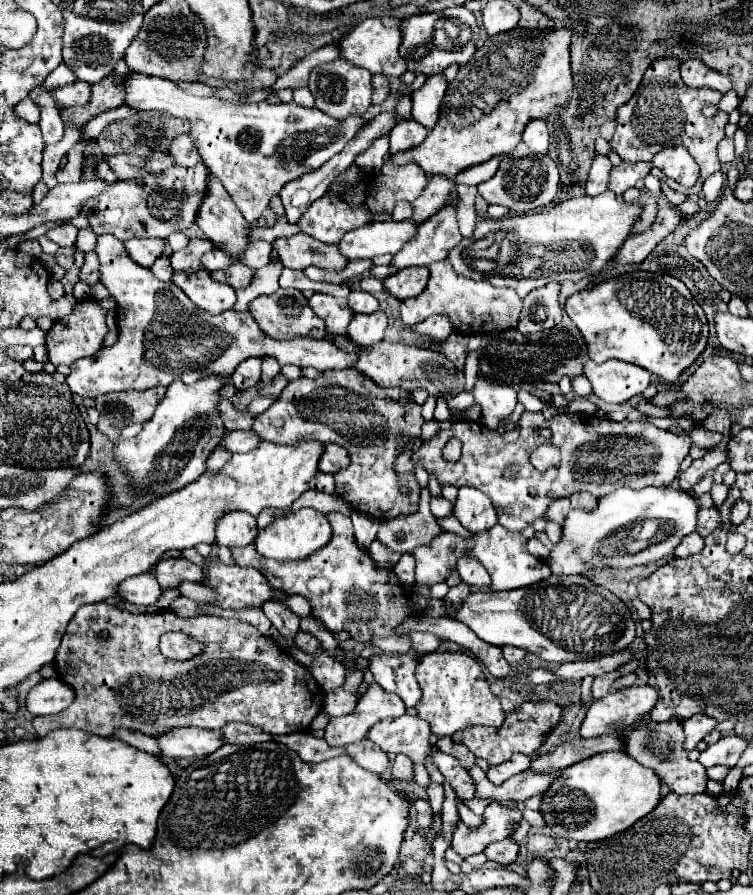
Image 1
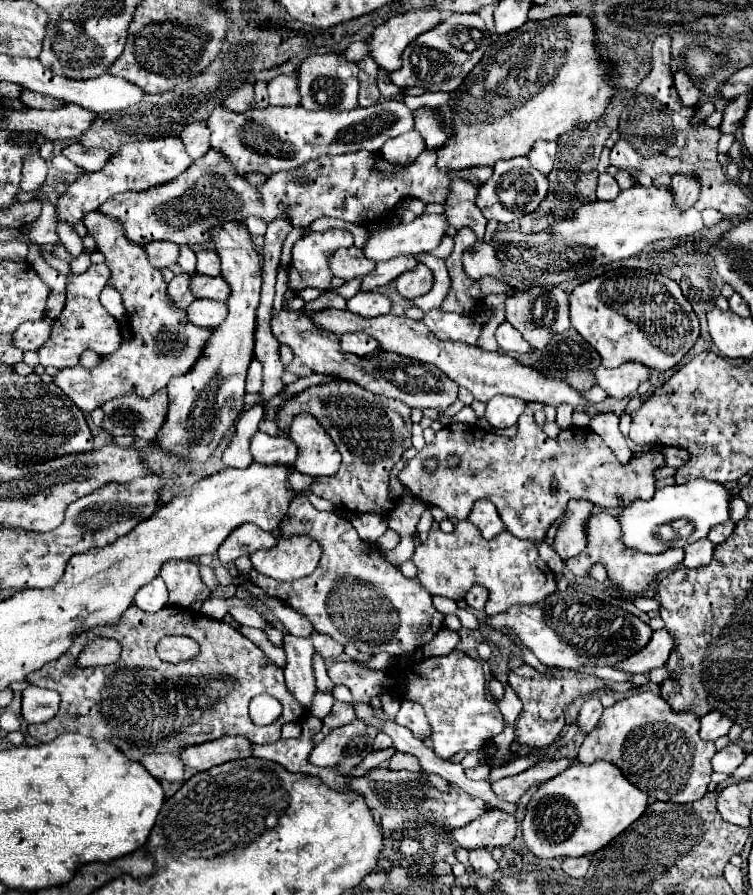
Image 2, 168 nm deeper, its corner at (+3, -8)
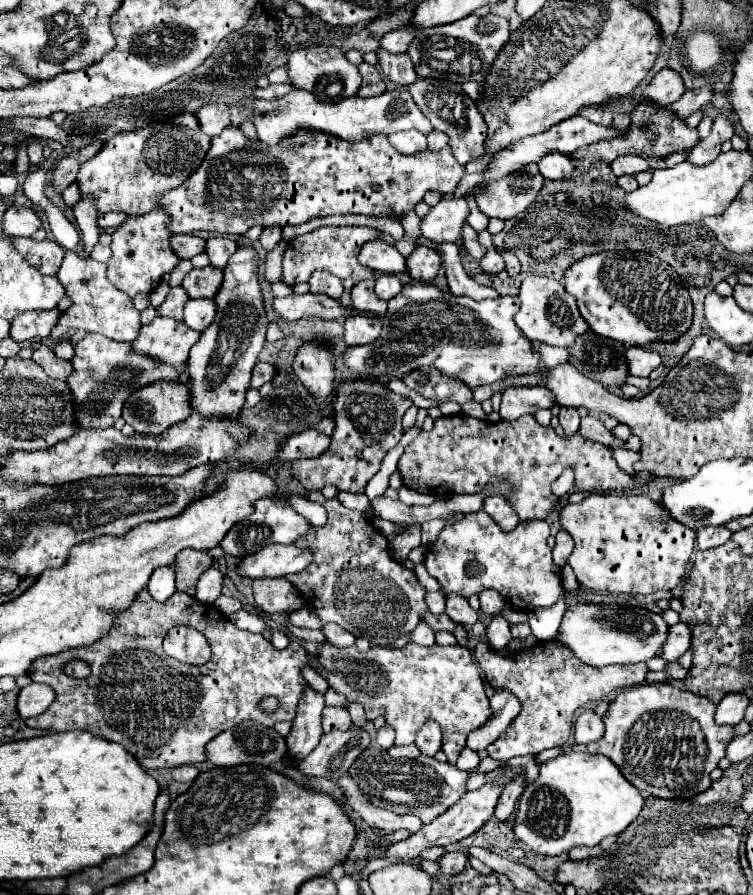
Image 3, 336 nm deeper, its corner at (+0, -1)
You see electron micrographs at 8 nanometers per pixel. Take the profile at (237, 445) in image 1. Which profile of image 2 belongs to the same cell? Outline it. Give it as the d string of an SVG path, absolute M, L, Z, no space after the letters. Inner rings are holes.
M257 431L251 437L249 451L257 463L263 465L279 465L279 463L293 463L297 457L297 447L289 437L271 437Z

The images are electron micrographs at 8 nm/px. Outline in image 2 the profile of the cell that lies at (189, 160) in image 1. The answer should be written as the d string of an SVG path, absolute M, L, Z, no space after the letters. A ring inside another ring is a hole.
M189 123L181 133L179 133L181 141L185 143L185 151L191 159L199 159L201 155L205 155L211 145L209 145L209 131L205 127L205 123Z

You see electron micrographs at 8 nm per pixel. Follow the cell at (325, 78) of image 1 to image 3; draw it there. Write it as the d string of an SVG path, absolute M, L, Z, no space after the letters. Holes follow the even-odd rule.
M310 46L310 48L296 50L296 52L290 54L286 68L288 68L288 80L294 88L308 90L308 92L316 94L320 100L326 100L326 102L336 102L340 98L354 96L358 92L360 84L362 84L358 68L352 66L346 60L344 52L340 48L334 48L334 46L330 46L330 48Z

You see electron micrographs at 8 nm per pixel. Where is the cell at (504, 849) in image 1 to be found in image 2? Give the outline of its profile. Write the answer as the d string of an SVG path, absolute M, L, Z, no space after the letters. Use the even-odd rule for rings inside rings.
M475 849L475 851L469 851L469 861L473 865L473 869L483 875L483 877L489 877L493 875L497 869L499 869L499 863L493 859L491 851L487 849Z

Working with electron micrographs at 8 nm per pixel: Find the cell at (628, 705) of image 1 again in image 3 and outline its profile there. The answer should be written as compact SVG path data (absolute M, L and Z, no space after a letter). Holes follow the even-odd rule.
M644 682L634 688L622 690L608 706L604 714L606 734L602 740L588 744L590 754L608 756L624 774L624 778L636 786L644 796L658 796L664 800L674 798L692 798L710 788L710 772L726 756L726 746L734 738L734 726L714 722L716 704L704 700L688 690L680 690L670 684L652 684Z

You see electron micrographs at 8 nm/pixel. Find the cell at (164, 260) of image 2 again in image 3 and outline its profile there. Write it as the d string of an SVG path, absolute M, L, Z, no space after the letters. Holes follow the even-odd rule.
M176 234L176 236L172 236L172 248L184 260L204 252L204 244L206 244L206 240L200 238L200 236L194 236L194 234Z

